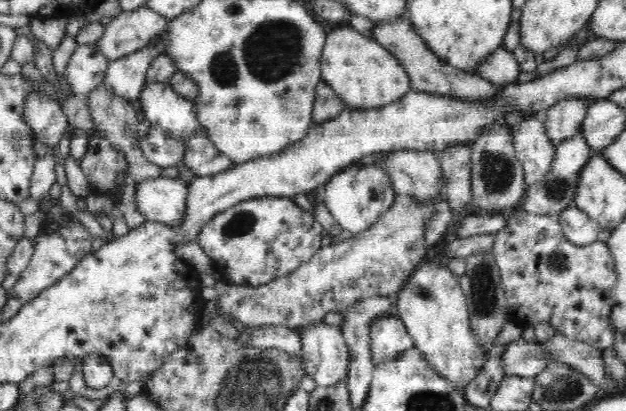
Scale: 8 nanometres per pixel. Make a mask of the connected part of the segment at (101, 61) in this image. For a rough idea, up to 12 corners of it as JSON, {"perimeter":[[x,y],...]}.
{"perimeter":[[77,47],[65,69],[75,95],[102,83],[110,59]]}

